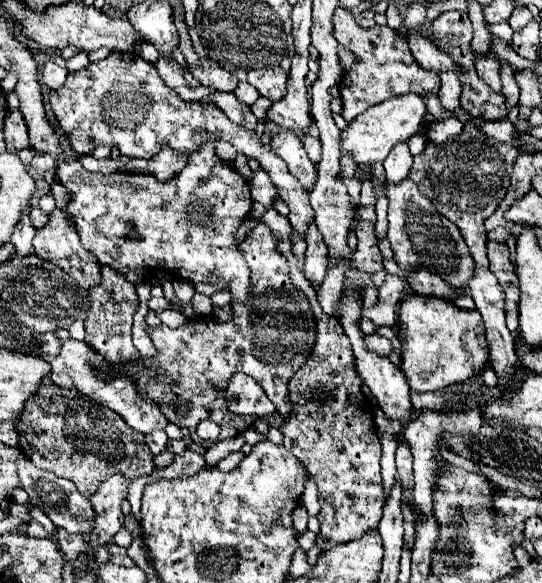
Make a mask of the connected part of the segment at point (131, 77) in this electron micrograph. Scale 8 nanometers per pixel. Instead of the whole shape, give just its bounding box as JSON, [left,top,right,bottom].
[50,53,314,239]

